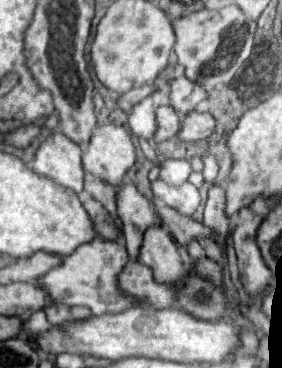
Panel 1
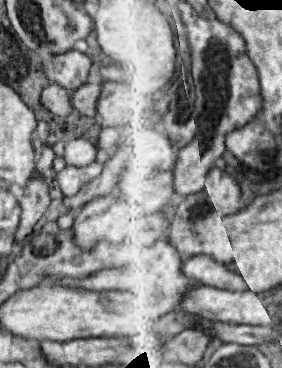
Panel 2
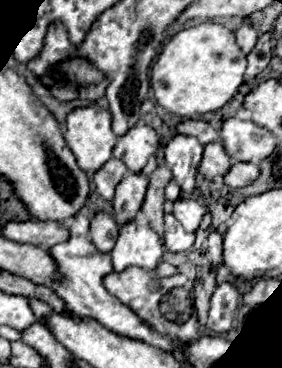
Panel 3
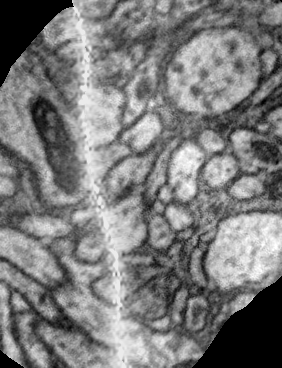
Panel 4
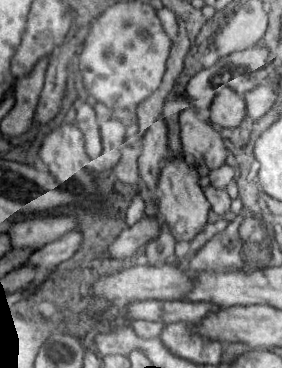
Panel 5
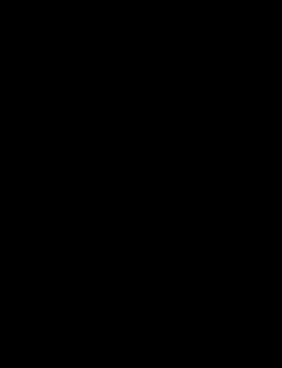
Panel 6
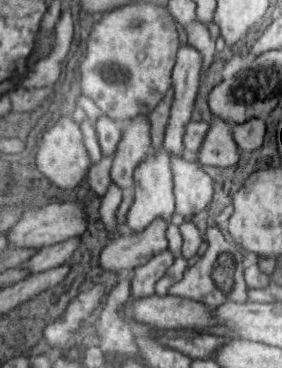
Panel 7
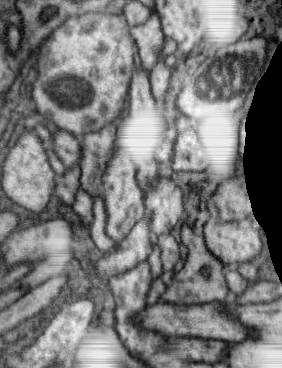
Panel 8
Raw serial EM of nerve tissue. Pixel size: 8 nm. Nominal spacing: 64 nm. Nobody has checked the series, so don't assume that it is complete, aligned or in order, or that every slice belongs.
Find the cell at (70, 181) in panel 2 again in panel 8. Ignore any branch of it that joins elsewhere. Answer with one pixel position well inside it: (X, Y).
(171, 253)

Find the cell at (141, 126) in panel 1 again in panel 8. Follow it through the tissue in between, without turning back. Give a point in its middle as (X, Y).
(166, 205)

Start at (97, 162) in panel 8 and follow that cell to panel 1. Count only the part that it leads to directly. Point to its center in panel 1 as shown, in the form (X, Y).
(135, 211)

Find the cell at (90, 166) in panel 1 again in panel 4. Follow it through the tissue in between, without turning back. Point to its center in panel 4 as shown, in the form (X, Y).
(144, 133)

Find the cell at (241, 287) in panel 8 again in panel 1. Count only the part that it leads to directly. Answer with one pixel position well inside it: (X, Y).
(254, 272)

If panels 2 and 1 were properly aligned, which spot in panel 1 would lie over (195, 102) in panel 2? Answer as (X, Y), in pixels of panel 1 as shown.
(80, 61)

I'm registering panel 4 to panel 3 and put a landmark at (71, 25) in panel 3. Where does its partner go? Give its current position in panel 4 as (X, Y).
(100, 6)

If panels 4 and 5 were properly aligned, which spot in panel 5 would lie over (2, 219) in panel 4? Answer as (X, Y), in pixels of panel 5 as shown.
(77, 275)

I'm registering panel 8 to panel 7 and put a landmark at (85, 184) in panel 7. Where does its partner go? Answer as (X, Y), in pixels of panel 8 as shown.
(58, 204)

